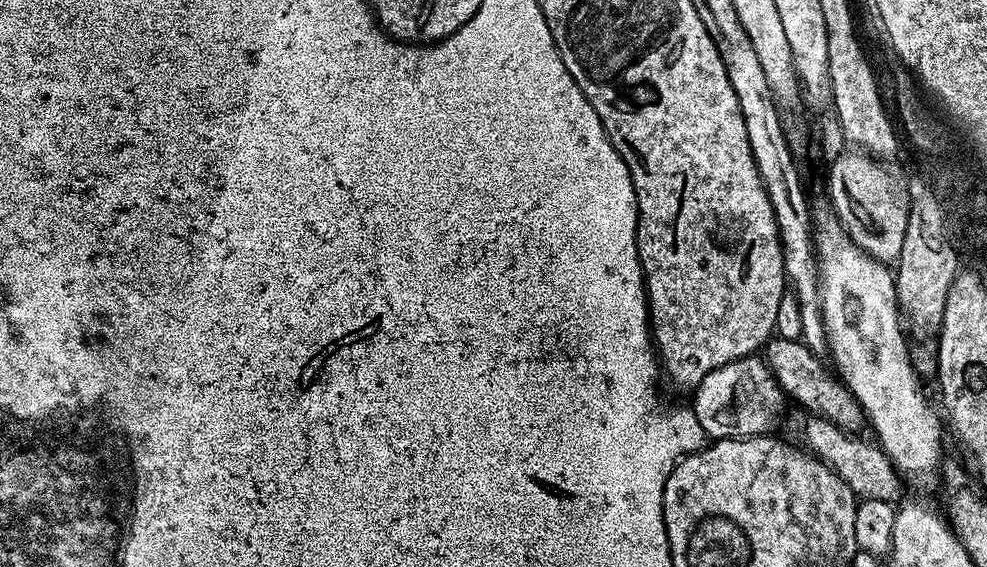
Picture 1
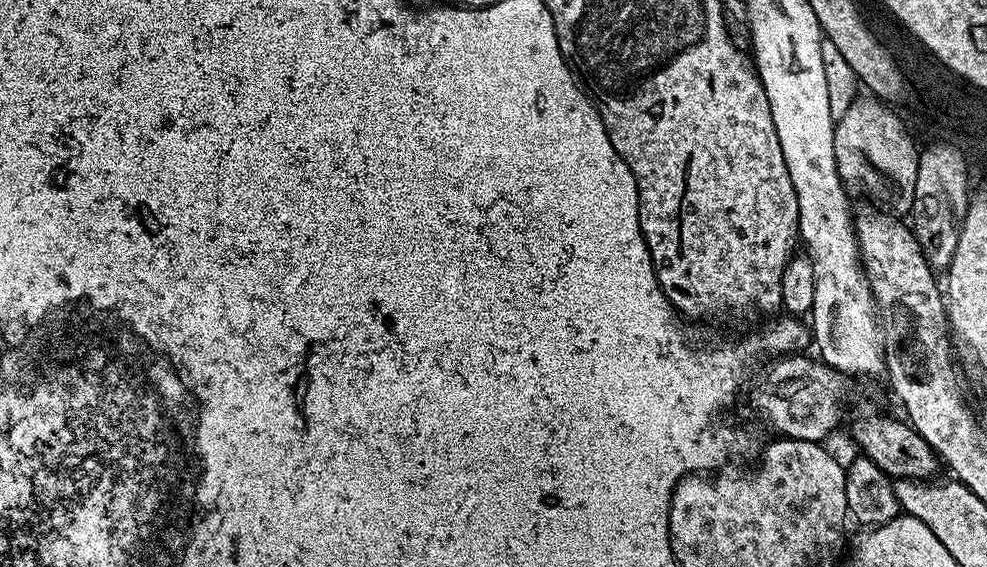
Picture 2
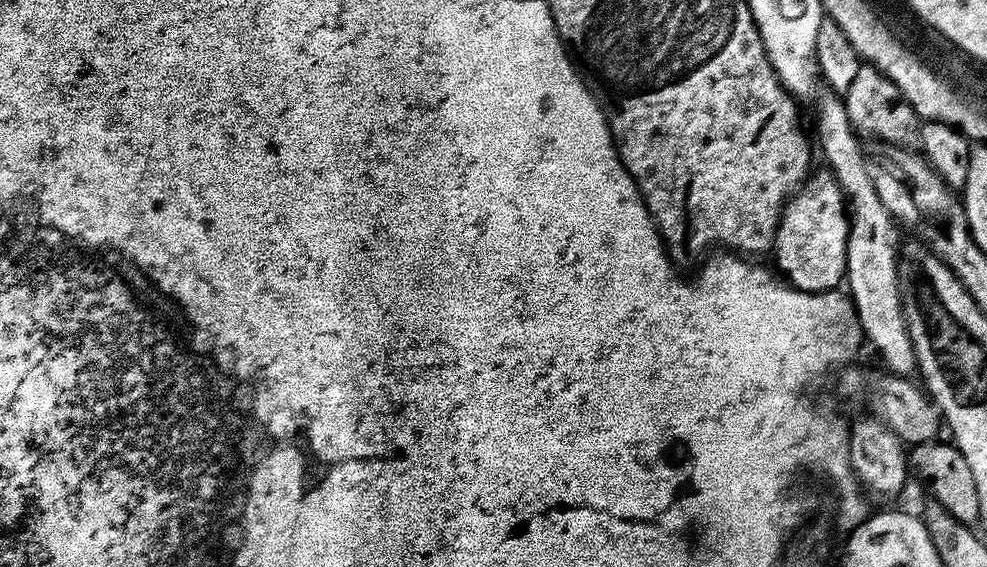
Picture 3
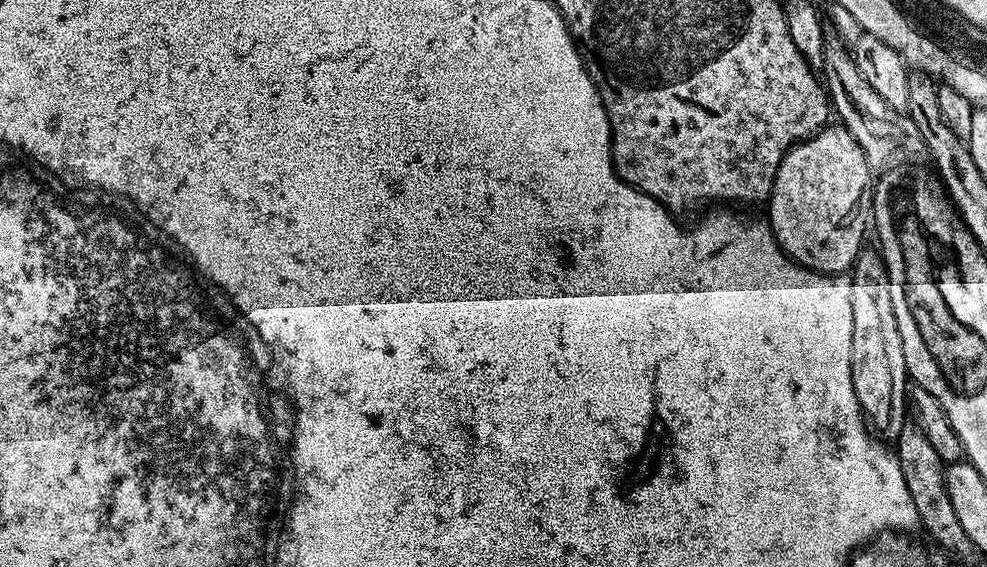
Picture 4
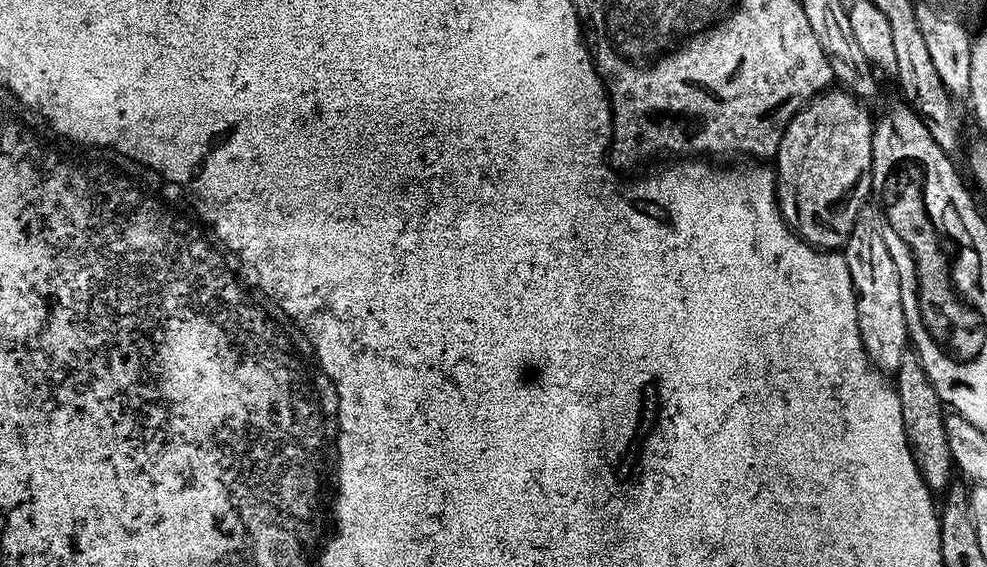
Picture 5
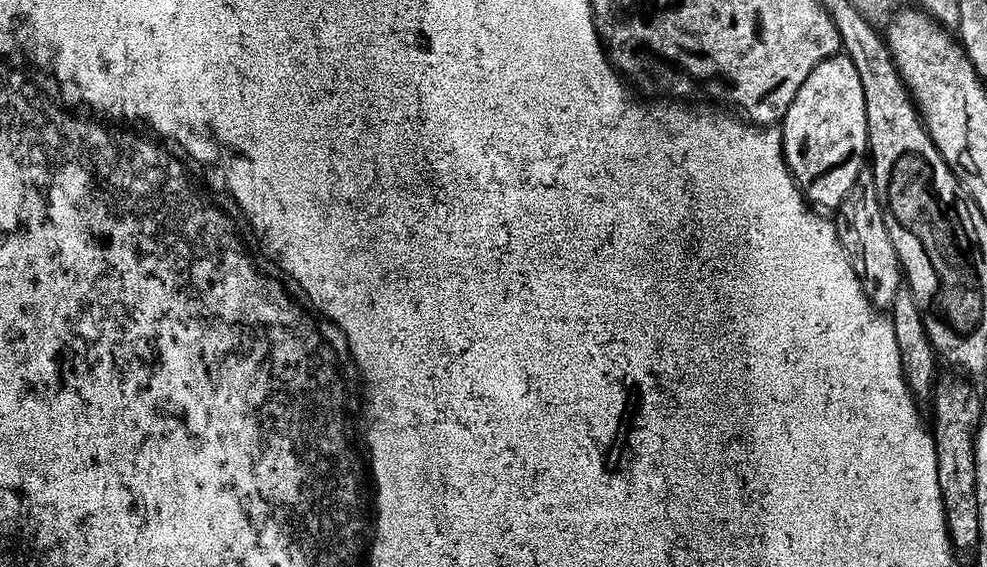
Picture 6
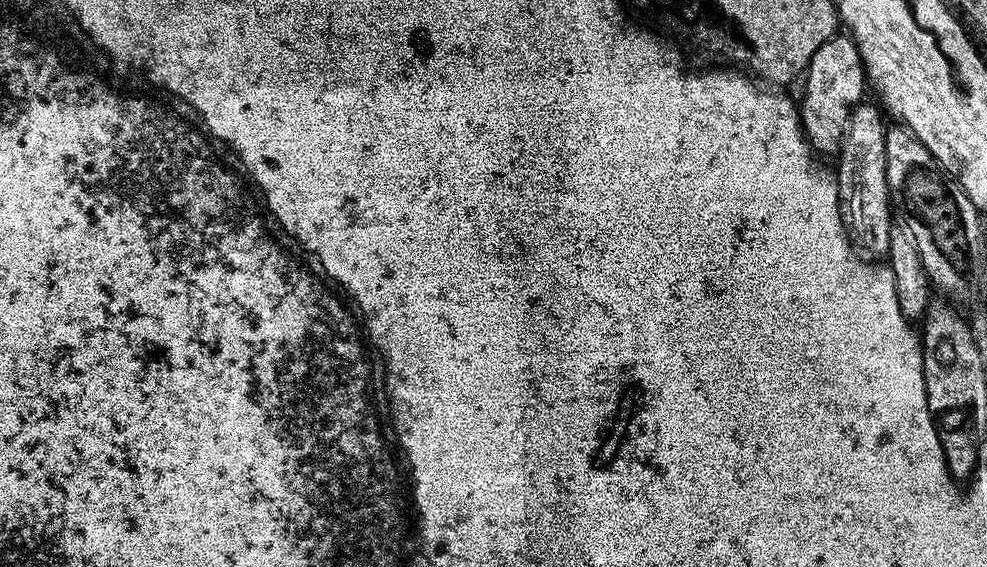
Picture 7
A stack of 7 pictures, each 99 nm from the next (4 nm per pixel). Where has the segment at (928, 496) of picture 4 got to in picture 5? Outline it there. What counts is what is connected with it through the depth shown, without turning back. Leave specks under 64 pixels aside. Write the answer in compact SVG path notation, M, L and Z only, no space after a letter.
M905 351L902 362L895 370L894 383L898 402L902 402L902 426L906 426L906 442L910 446L920 476L933 493L943 493L954 478L954 465L944 425L946 408L941 404L926 370L922 370L915 351Z

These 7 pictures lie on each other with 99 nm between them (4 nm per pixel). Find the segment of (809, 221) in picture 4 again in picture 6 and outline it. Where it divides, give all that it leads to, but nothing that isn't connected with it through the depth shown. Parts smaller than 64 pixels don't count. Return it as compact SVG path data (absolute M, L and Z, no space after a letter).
M836 53L810 72L787 107L780 129L784 160L805 199L821 209L837 209L864 170L868 154L862 82L847 54Z

